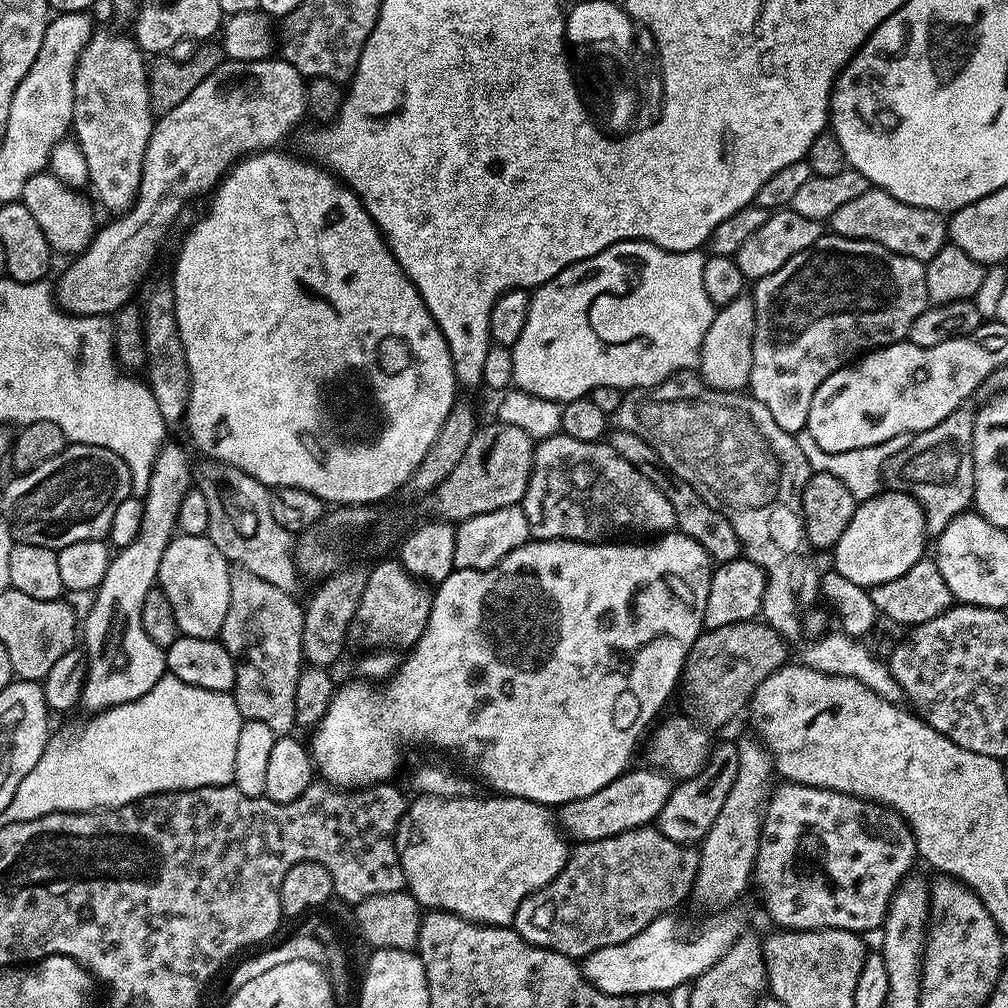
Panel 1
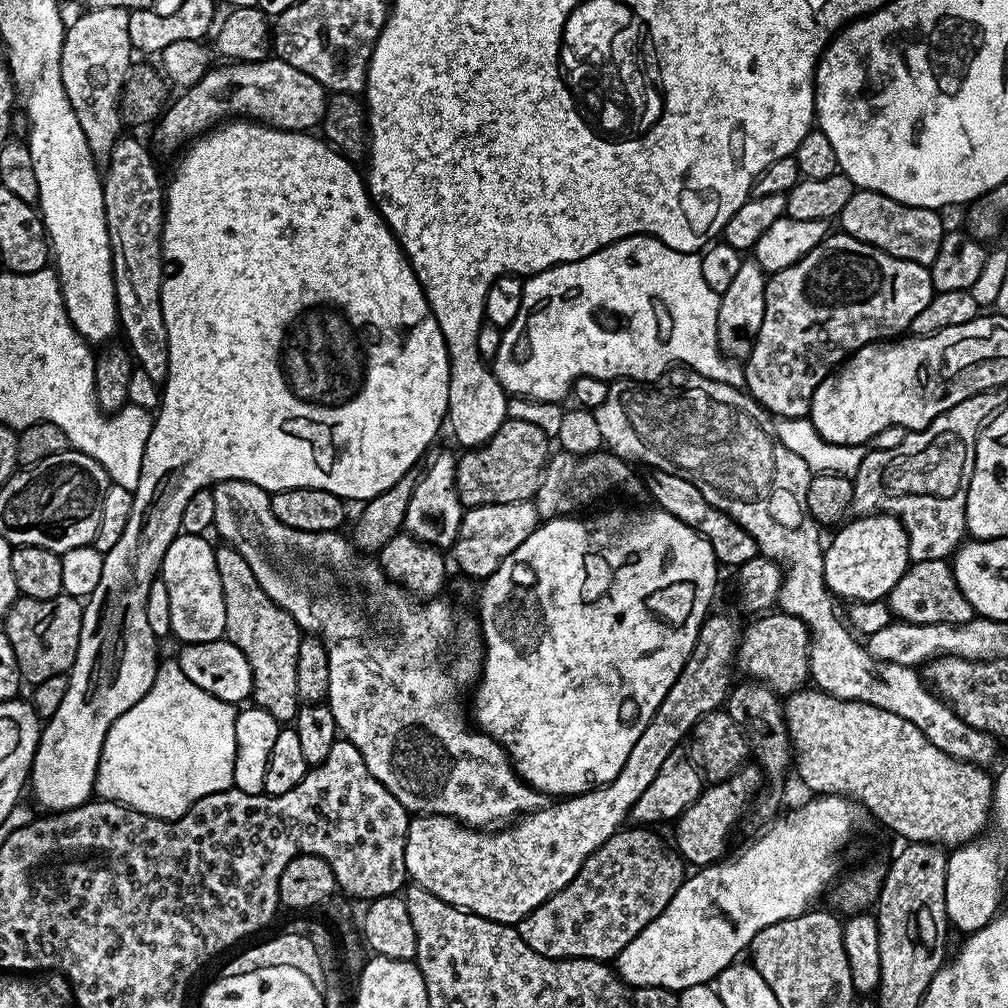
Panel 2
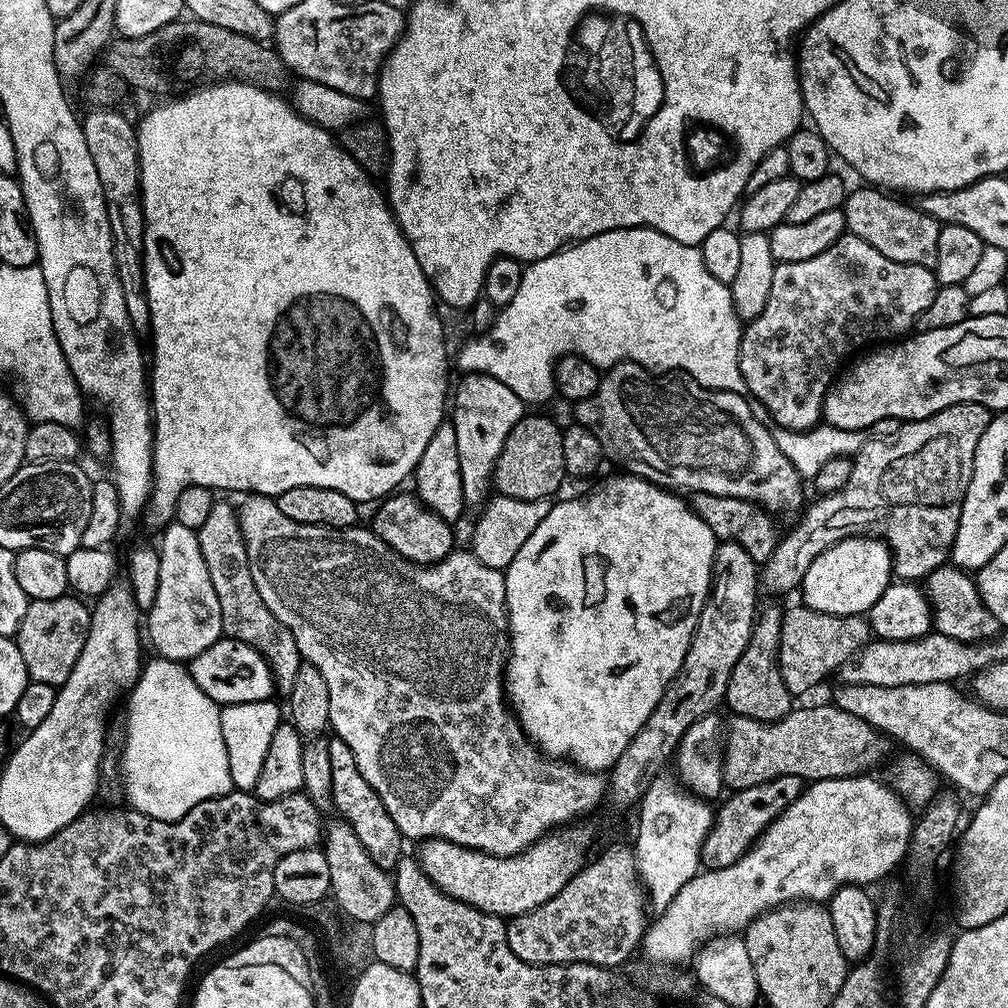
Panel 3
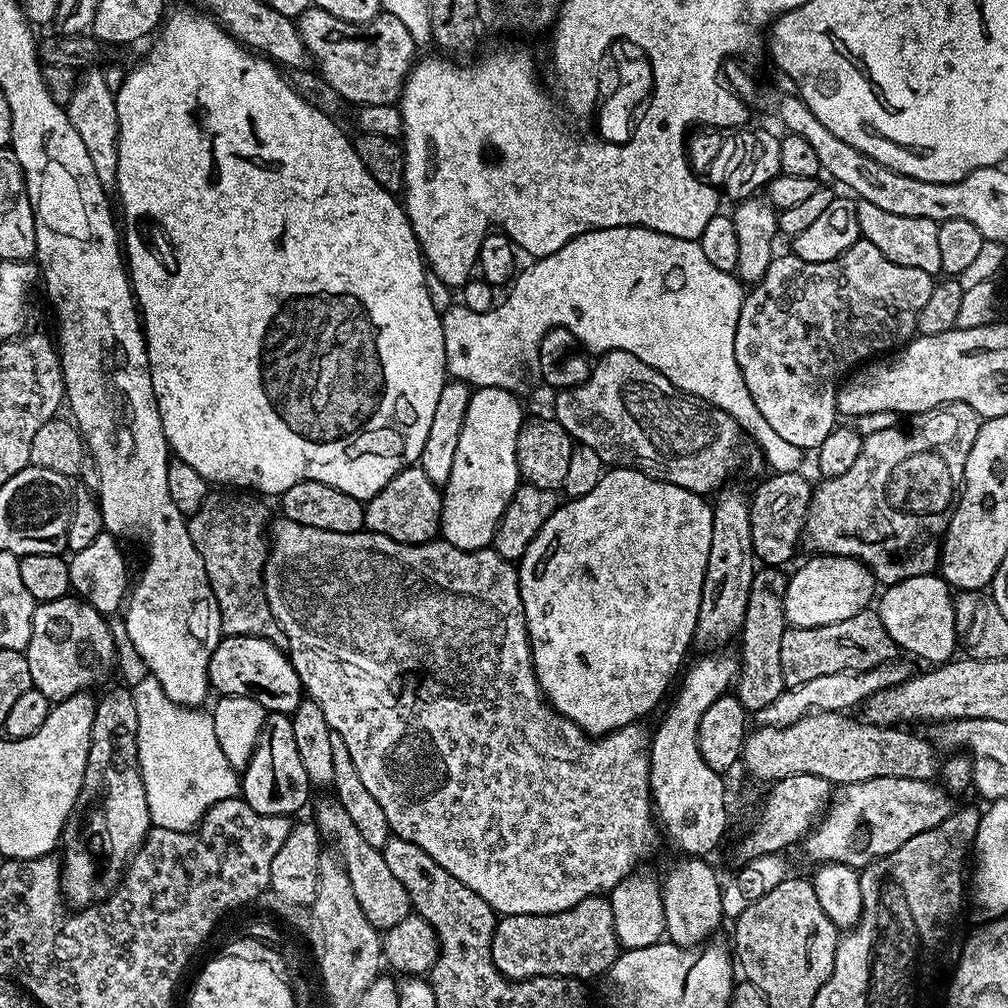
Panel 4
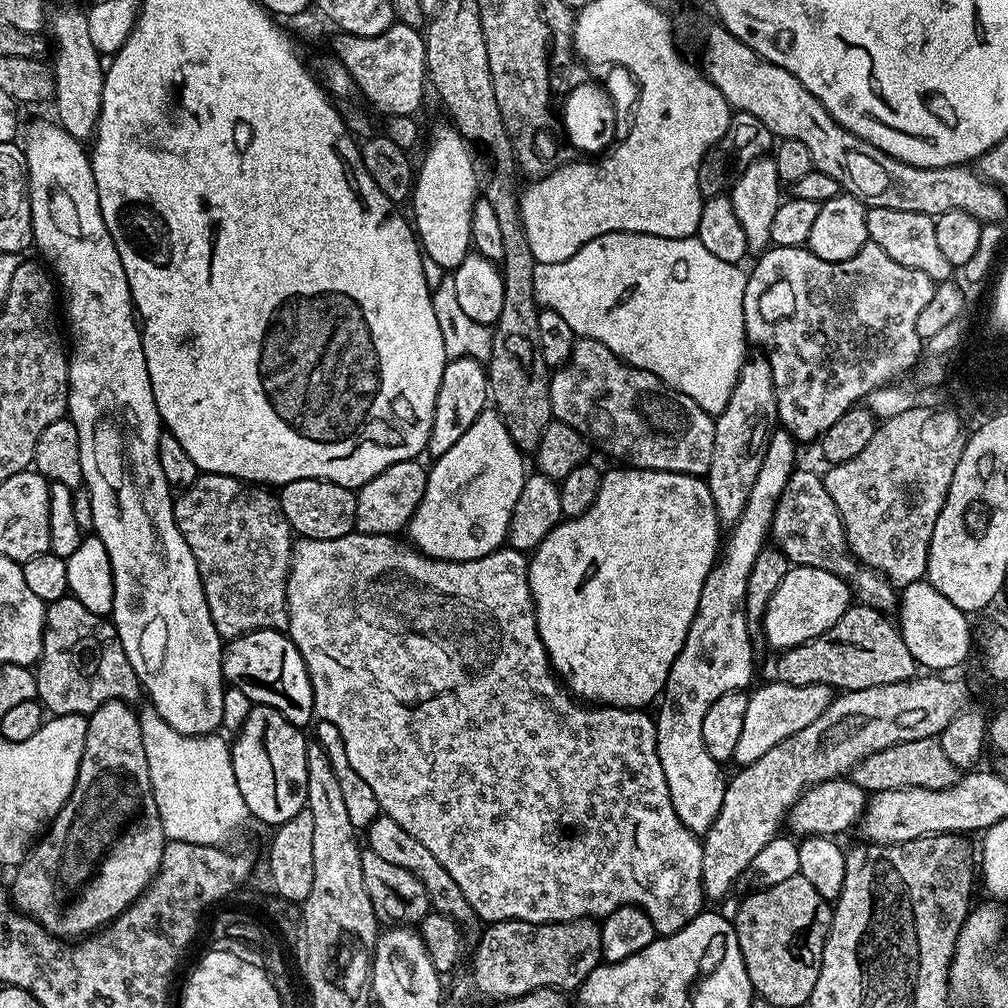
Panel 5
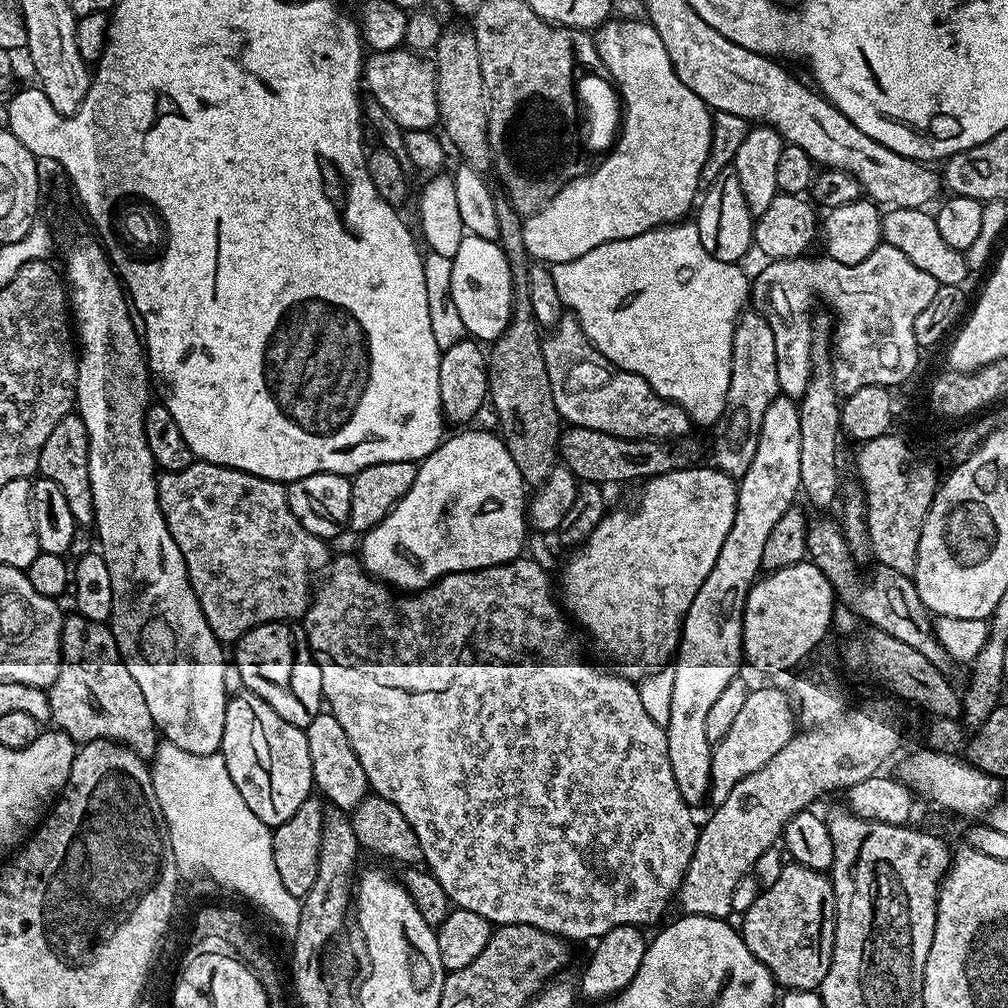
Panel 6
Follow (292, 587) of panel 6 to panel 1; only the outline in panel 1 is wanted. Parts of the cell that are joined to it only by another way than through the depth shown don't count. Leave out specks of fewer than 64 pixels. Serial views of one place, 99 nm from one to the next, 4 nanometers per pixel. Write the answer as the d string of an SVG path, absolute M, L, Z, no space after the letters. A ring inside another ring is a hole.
M236 566L230 571L230 606L226 610L226 622L222 622L220 643L226 646L230 658L234 658L236 705L244 720L262 722L270 726L277 736L287 736L296 728L294 714L294 690L298 687L300 670L305 663L302 650L302 628L304 608L290 592L283 592L278 586L270 586L266 578L250 574L250 570Z

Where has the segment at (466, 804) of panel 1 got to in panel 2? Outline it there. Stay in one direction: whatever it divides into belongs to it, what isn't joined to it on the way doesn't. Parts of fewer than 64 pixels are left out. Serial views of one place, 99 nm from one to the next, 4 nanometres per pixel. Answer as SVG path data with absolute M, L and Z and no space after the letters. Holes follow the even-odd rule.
M713 611L704 620L694 642L694 650L686 666L682 666L682 674L678 674L674 686L670 686L666 698L662 698L654 718L650 718L646 730L642 730L638 742L634 742L634 750L630 750L626 766L618 770L618 778L614 778L609 784L592 788L580 796L545 803L537 812L529 812L527 816L519 817L514 826L497 832L469 828L449 816L413 815L408 822L406 838L406 870L409 881L417 888L430 890L430 894L442 898L442 902L450 902L450 906L464 908L499 924L519 925L522 918L542 906L542 902L549 900L555 892L565 888L578 874L578 870L582 870L586 858L590 858L590 854L598 850L598 846L602 846L625 827L624 818L626 820L629 817L633 805L642 796L646 786L654 782L658 770L662 770L662 762L666 762L666 758L670 758L670 754L683 745L680 744L683 740L685 743L692 727L703 716L717 711L727 701L730 685L733 683L732 668L734 672L736 649L739 648L741 639L742 624L734 617Z

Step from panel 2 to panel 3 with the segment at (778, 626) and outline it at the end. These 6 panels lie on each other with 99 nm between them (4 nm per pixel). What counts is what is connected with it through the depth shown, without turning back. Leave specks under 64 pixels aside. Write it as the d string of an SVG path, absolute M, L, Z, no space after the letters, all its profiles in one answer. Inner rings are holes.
M807 606L799 607L789 607L785 611L780 639L782 682L786 682L796 698L810 691L815 684L822 683L831 672L833 675L870 640L869 623L864 616L835 616L816 612Z

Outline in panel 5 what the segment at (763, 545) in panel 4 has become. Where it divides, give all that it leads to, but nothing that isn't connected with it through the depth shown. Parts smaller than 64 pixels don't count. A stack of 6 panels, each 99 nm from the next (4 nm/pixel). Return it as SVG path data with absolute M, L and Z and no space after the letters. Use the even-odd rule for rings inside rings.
M800 467L793 471L776 503L770 540L782 554L786 554L789 565L821 568L846 580L853 597L859 603L877 608L885 614L897 607L897 585L875 568L860 563L853 554L846 538L844 523L838 514L838 506L834 506L834 498L830 498L830 490L826 490L823 475L819 471L807 472Z

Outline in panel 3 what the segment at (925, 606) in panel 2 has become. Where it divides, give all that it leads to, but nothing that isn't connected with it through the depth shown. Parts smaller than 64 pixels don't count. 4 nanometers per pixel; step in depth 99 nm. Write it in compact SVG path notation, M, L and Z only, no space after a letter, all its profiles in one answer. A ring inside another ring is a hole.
M951 563L935 568L926 578L926 595L934 613L935 631L946 638L954 638L963 644L979 644L1001 635L1002 626L998 618L994 618L986 602L982 602L982 594L975 579L965 569Z

